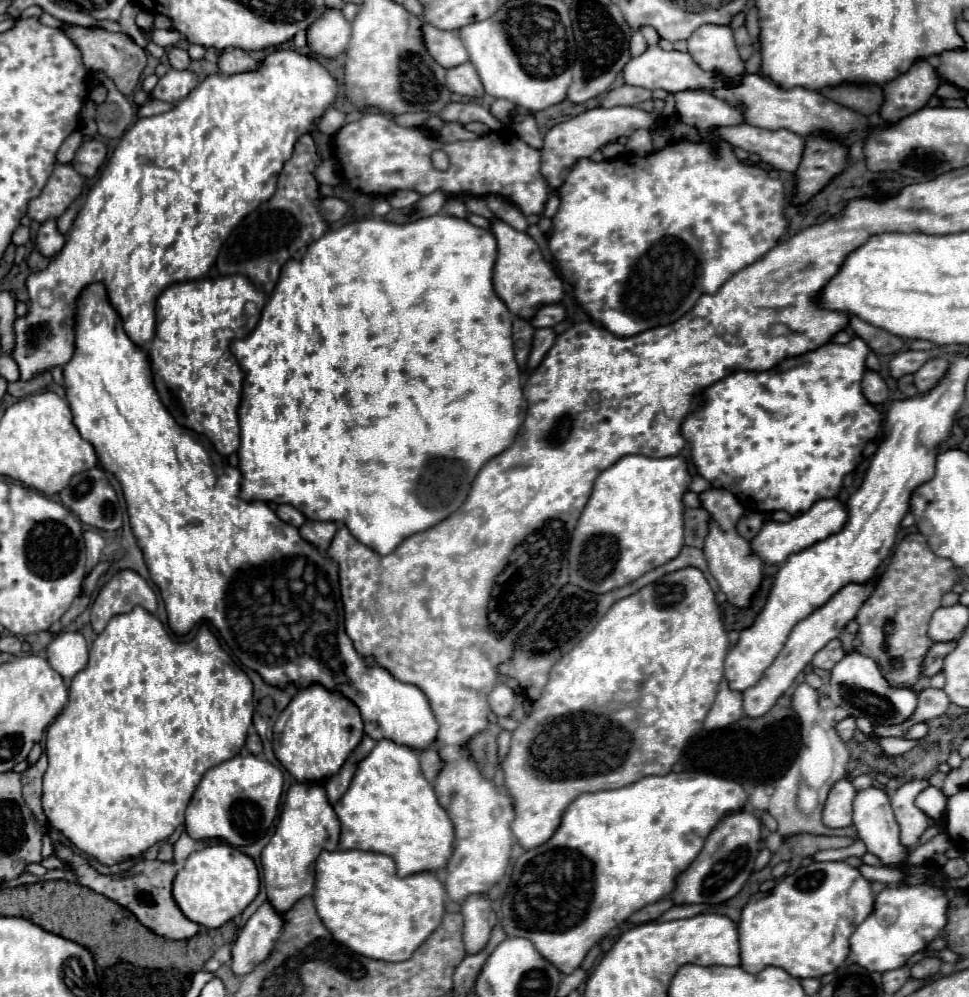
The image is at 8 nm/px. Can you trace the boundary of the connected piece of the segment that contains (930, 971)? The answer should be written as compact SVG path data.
M929 957L911 967L911 977L913 979L931 979L933 975L939 973L939 969L941 969L941 961Z

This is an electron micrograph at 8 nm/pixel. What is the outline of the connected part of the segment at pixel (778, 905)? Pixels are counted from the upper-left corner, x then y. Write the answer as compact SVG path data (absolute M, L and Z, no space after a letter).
M843 861L799 867L777 883L777 891L753 895L743 907L737 925L741 969L759 973L773 965L797 979L833 973L849 955L849 937L853 929L857 929L871 911L871 885L859 869Z

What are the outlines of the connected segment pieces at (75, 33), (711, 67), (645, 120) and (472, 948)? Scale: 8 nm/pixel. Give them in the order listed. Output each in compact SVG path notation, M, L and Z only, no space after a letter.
M69 25L63 29L71 39L73 43L81 49L83 53L83 63L89 71L99 71L103 69L117 85L117 89L123 93L123 95L133 95L137 85L139 85L139 79L141 79L141 73L147 65L147 57L145 57L145 49L141 49L129 35L121 35L121 33L109 33L105 29L95 29L95 31L89 31L85 27L79 27L79 25Z
M701 25L689 39L689 55L701 69L717 73L725 85L737 85L741 73L745 73L745 63L741 61L733 31L727 25Z
M597 107L563 123L557 123L545 135L545 143L541 149L541 175L545 177L551 189L557 189L563 185L569 169L575 165L577 159L591 157L607 143L613 143L619 137L629 137L635 129L649 129L655 119L657 113L647 113L635 107L611 107L611 109Z
M485 893L469 895L461 905L461 915L465 917L463 943L469 955L479 953L489 941L489 915L491 915L491 899Z

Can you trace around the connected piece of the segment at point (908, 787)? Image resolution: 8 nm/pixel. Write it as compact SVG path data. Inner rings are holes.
M915 779L915 781L901 785L891 795L891 809L901 829L901 843L909 849L917 847L919 837L929 827L929 817L925 817L925 813L921 813L921 809L917 809L915 805L917 793L921 793L929 785L931 783L927 779Z

